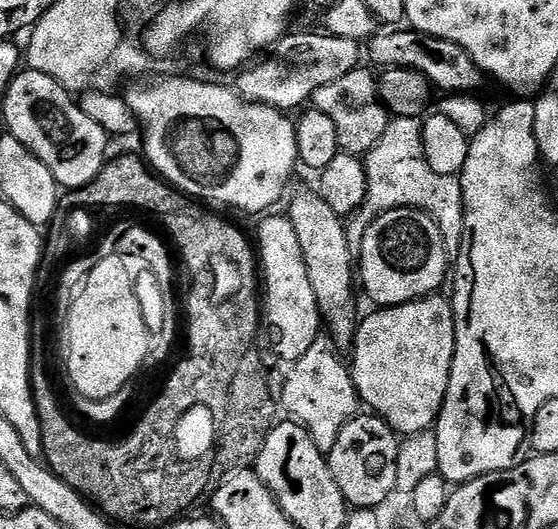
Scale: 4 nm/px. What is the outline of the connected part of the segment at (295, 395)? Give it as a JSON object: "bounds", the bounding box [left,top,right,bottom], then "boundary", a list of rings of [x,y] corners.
{"bounds":[282,334,362,454],"boundary":[[[321,334],[314,342],[314,346],[310,346],[310,350],[306,350],[306,354],[302,354],[302,358],[295,360],[287,369],[288,381],[284,384],[284,400],[282,396],[283,407],[285,404],[296,415],[293,417],[308,431],[314,446],[318,446],[318,450],[325,454],[332,449],[334,442],[338,442],[342,426],[346,426],[346,422],[350,422],[362,408],[362,401],[352,381],[349,365],[345,361],[343,364],[336,355],[338,355],[337,347],[331,335]]]}

